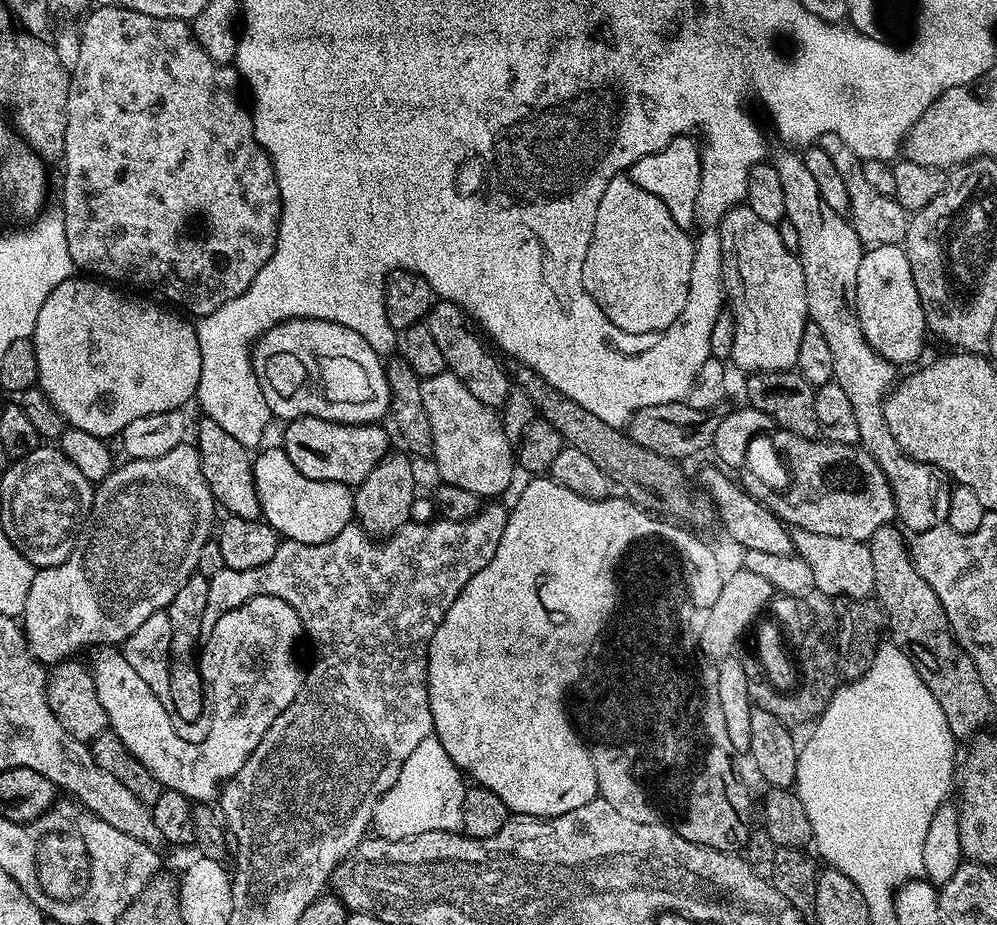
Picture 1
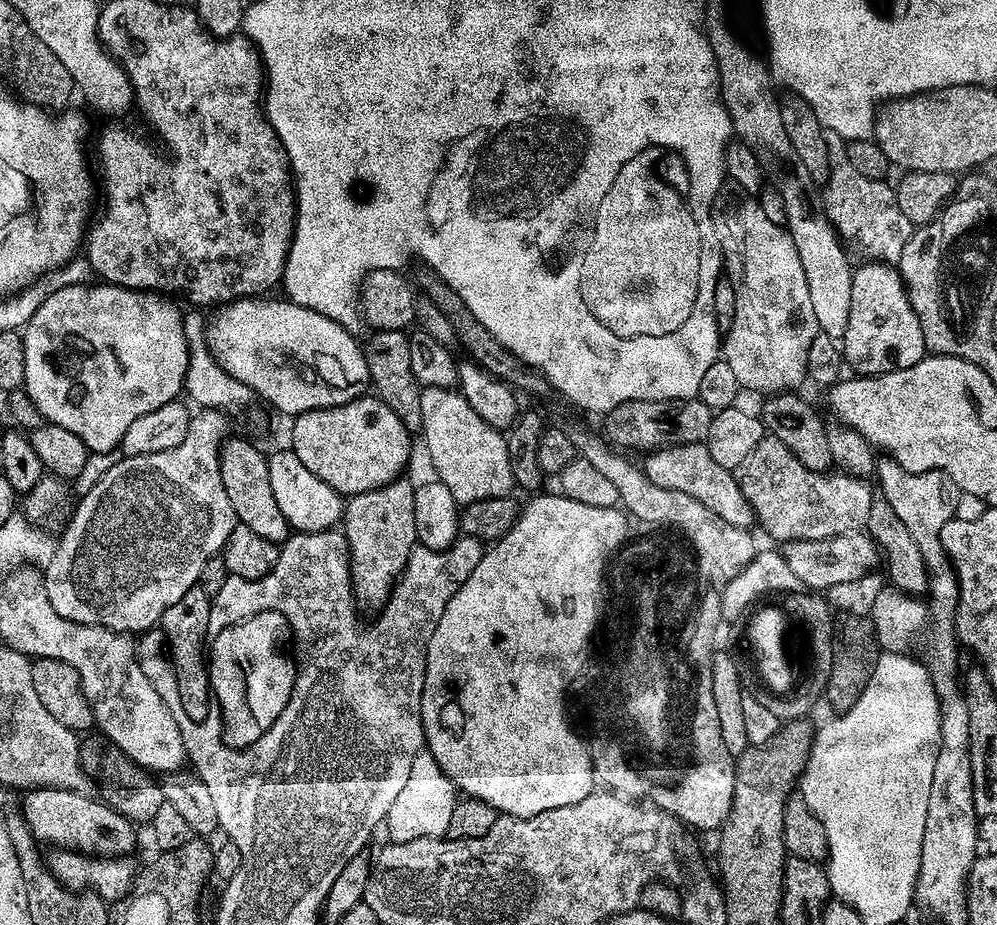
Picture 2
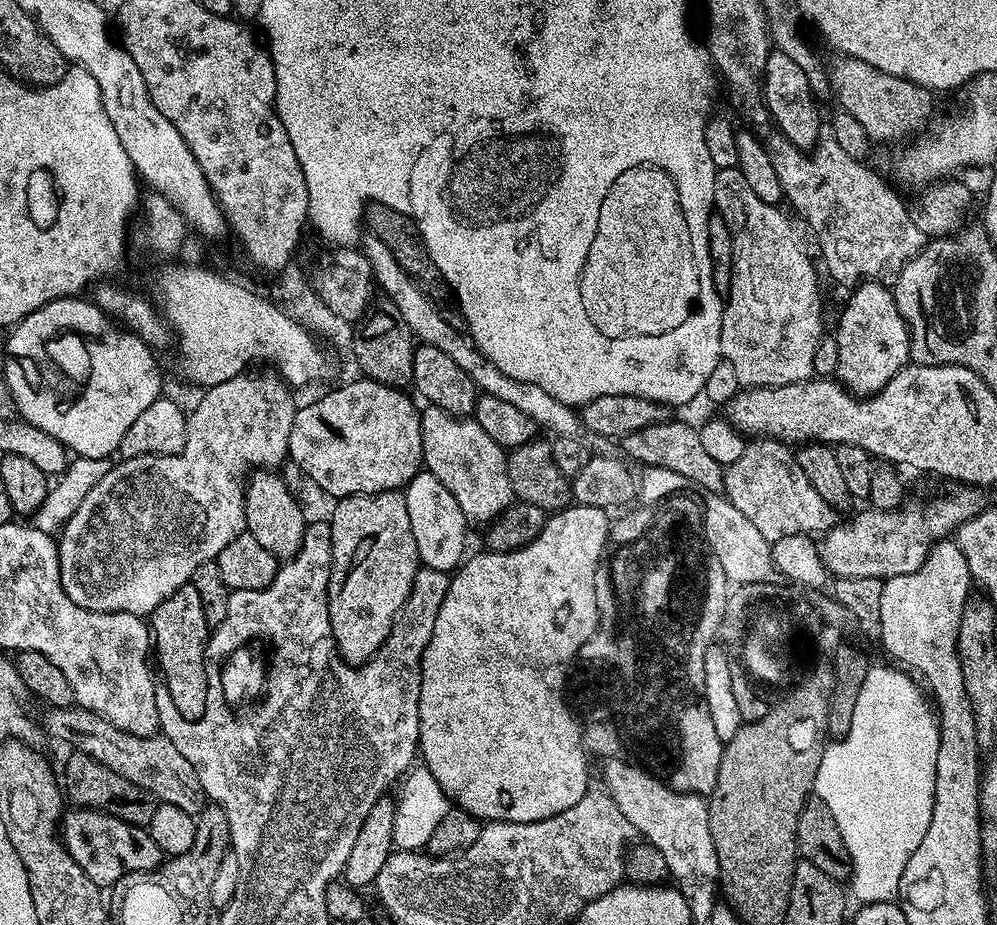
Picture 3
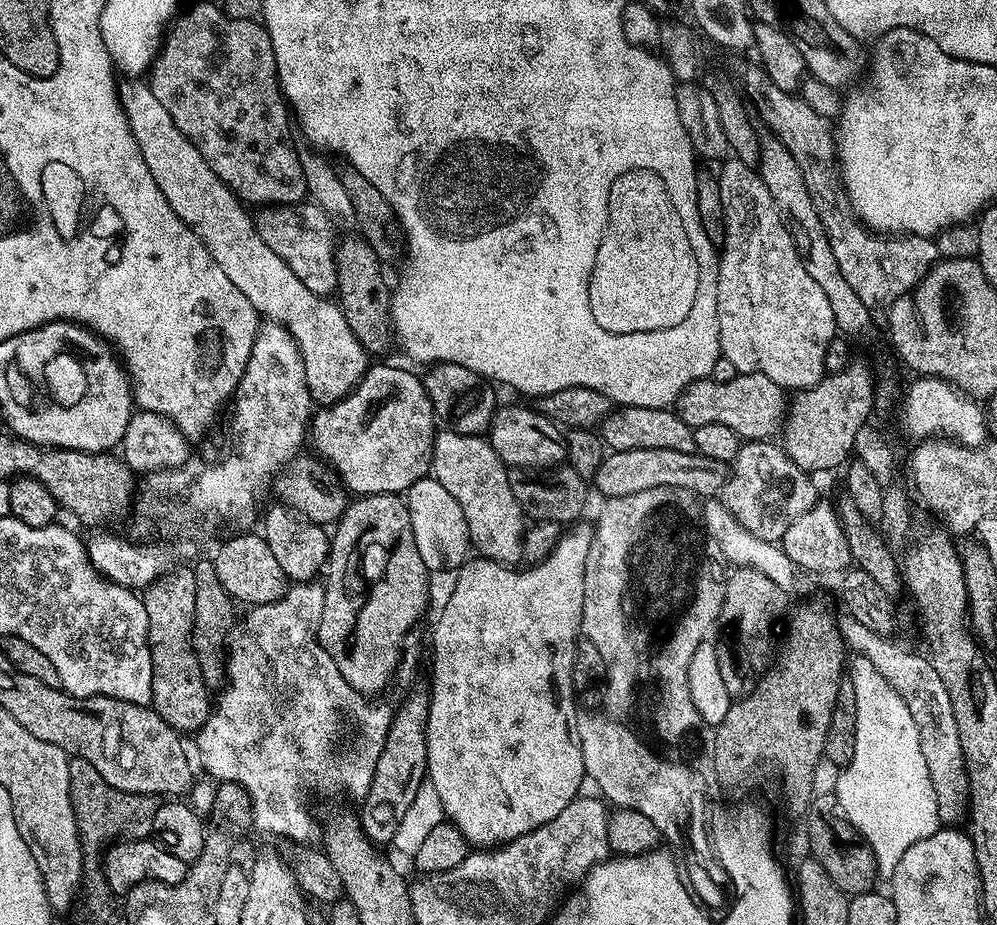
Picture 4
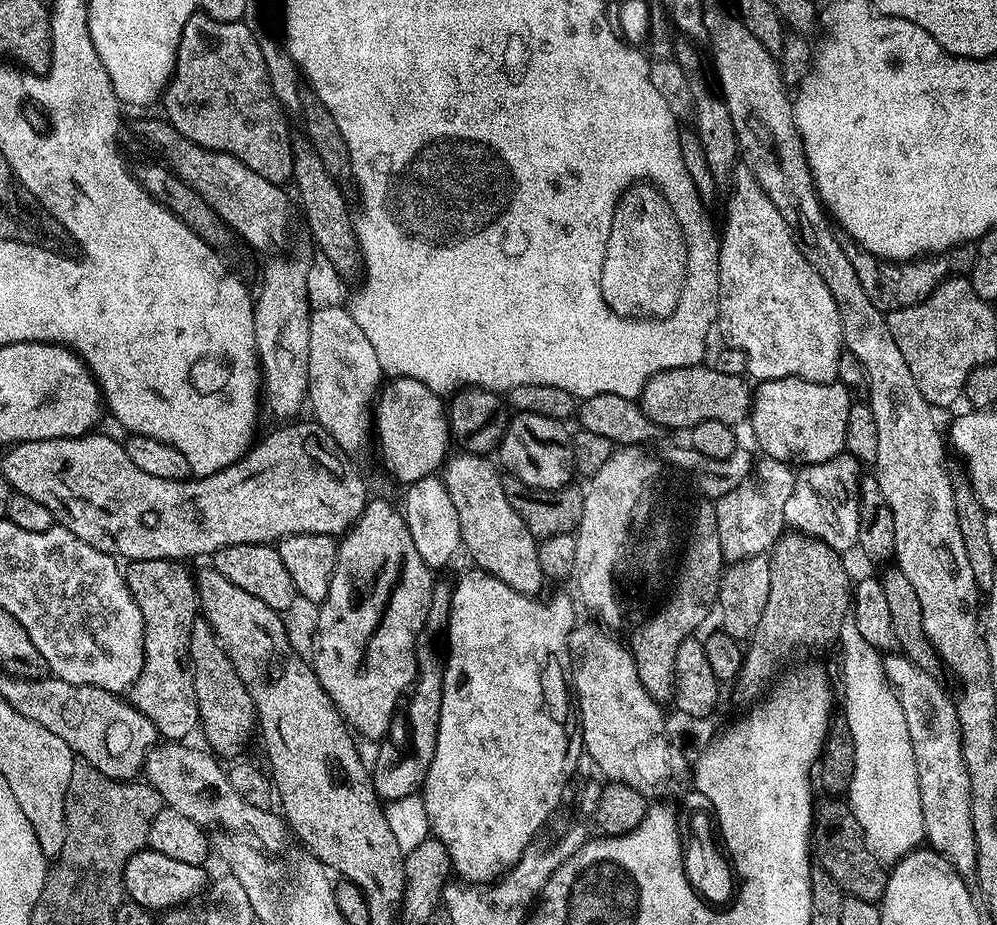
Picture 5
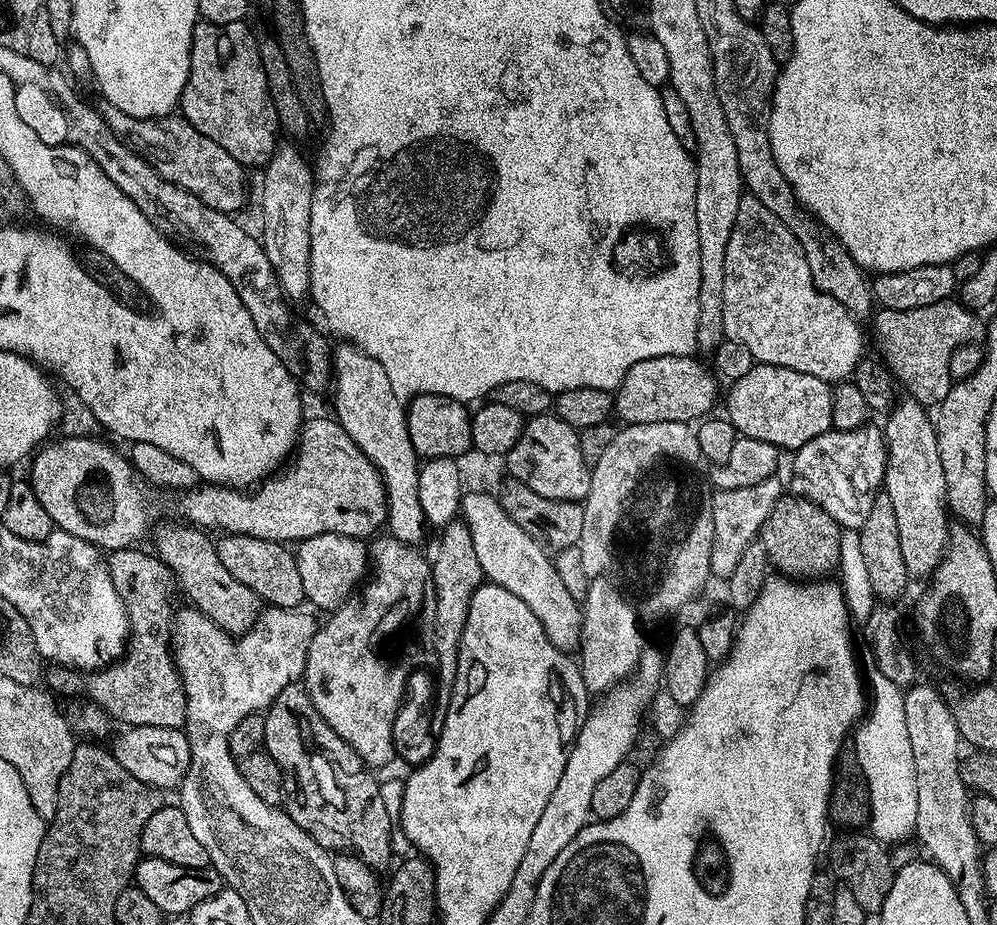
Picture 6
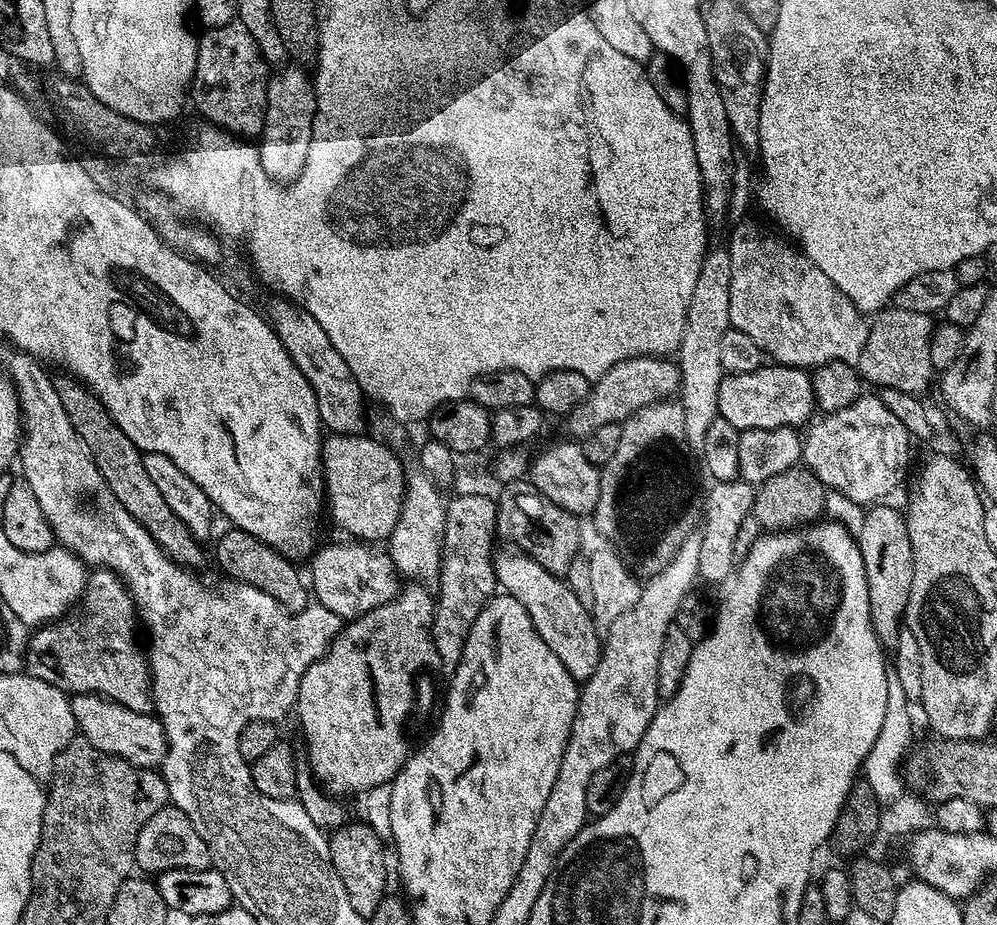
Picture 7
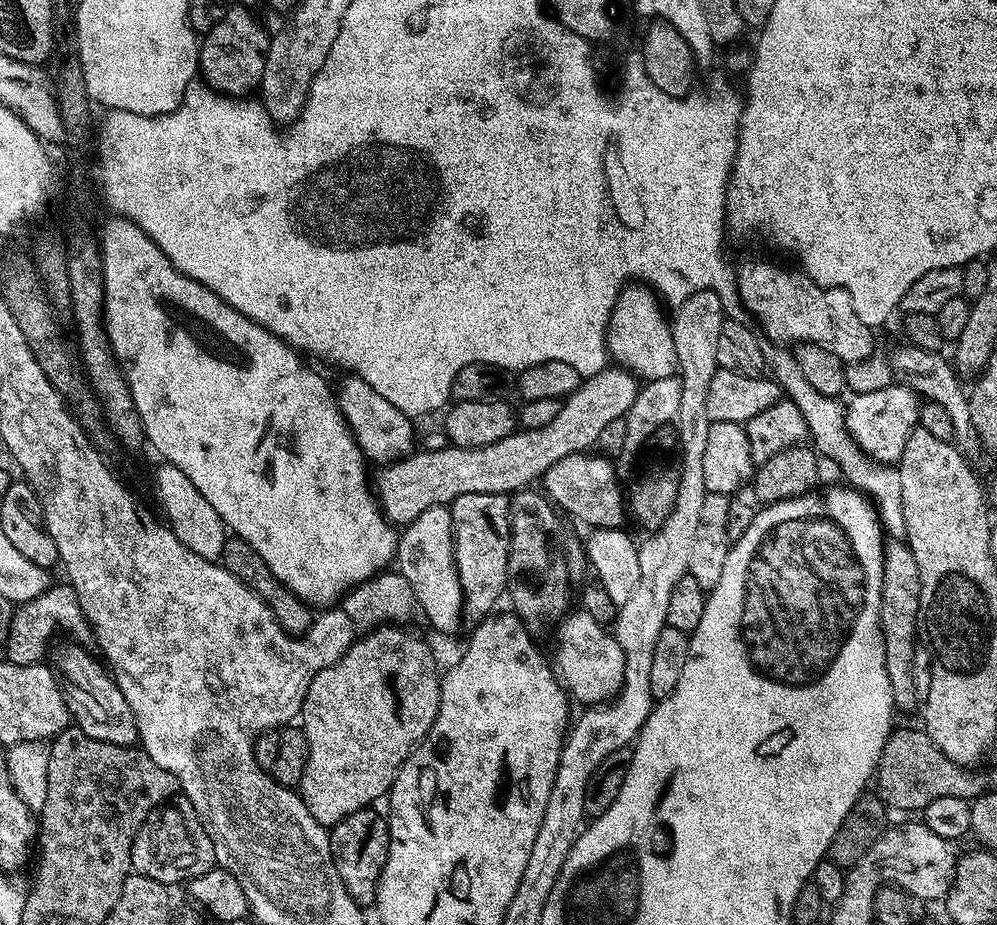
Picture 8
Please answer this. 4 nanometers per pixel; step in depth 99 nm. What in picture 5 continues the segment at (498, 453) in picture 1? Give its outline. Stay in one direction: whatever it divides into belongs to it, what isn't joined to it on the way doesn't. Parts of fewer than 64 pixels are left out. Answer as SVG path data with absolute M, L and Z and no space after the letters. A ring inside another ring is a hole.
M460 450L449 455L442 469L443 482L458 512L460 543L475 567L522 594L536 596L546 585L542 566L538 566L537 537L532 535L526 522L522 522L518 510L510 506L510 498L506 498L506 490L502 490L501 473L488 459L484 454Z

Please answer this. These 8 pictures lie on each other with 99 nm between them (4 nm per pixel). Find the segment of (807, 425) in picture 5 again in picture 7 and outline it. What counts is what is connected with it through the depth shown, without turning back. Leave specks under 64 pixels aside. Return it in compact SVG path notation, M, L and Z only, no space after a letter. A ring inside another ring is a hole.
M768 362L763 368L750 370L746 374L734 372L725 375L718 386L719 419L730 422L730 426L739 428L741 432L774 427L799 429L800 424L807 425L813 419L812 412L816 411L812 378L803 368Z

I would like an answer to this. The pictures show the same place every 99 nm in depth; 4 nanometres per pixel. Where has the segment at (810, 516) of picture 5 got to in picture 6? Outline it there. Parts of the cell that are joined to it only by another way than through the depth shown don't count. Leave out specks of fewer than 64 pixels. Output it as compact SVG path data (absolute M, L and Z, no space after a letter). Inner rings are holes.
M865 426L837 432L829 430L818 438L806 442L806 446L795 449L792 460L792 488L797 496L805 500L819 501L820 492L828 496L821 499L819 506L830 514L841 529L860 529L870 514L872 497L881 491L884 471L888 461L888 446L884 443L884 434L879 427Z

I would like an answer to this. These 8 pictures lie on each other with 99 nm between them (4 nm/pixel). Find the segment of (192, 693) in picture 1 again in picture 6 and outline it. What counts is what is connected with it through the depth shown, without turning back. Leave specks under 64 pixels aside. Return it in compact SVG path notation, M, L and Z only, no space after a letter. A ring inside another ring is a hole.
M140 552L136 556L136 592L140 596L148 596L148 608L140 608L137 612L135 609L134 612L134 635L130 640L130 652L133 652L132 672L119 672L116 666L109 666L91 673L87 677L87 699L101 708L113 721L121 720L121 725L124 726L183 729L186 718L184 684L172 658L166 624L156 620L156 616L173 615L174 577L159 556L148 552Z

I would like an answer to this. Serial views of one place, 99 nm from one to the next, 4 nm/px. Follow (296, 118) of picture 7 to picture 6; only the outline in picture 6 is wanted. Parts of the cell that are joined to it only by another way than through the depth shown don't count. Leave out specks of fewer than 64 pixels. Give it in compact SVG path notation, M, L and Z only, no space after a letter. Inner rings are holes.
M290 144L279 145L262 175L264 189L260 204L264 207L262 243L280 288L289 301L295 302L310 292L310 246L312 245L312 189L315 177L301 152Z

